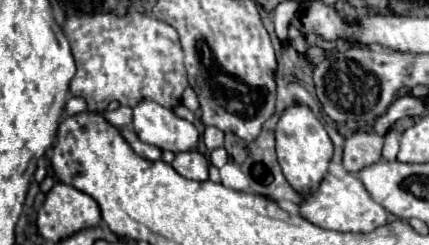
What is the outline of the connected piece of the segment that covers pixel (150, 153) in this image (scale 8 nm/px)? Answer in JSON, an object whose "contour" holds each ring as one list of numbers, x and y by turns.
{"contour":[[122,130,122,134,124,134,124,138,130,142,130,146,134,148,134,152,136,152,138,156,142,156,142,158,146,158,146,160,160,160,160,156,162,156,162,150,160,150,160,148,140,142,132,130]]}

